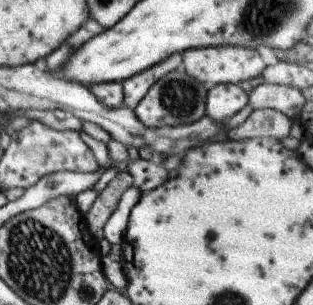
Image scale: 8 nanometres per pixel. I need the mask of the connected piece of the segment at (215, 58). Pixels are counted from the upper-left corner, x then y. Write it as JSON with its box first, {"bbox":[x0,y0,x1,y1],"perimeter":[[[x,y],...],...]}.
{"bbox":[183,47,266,87],"perimeter":[[[215,47],[185,50],[183,71],[207,87],[237,83],[262,74],[266,67],[256,50],[242,47]]]}

